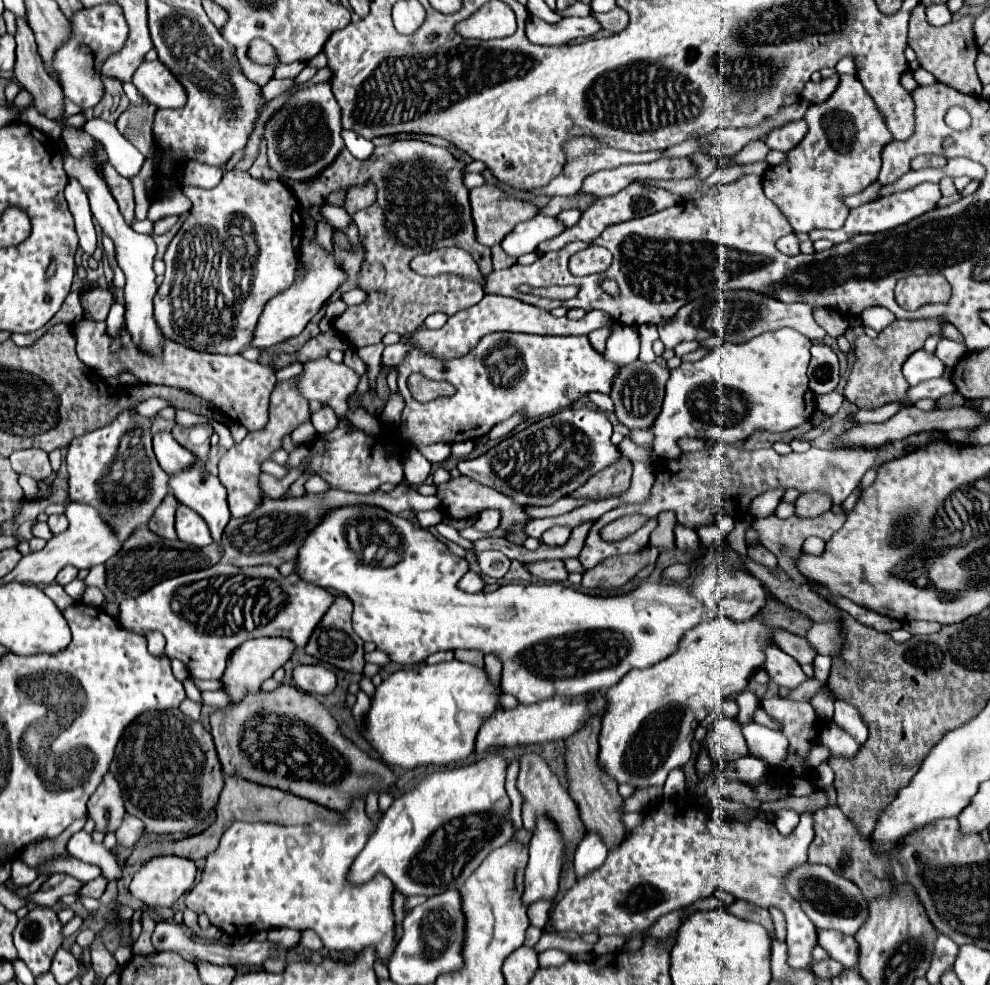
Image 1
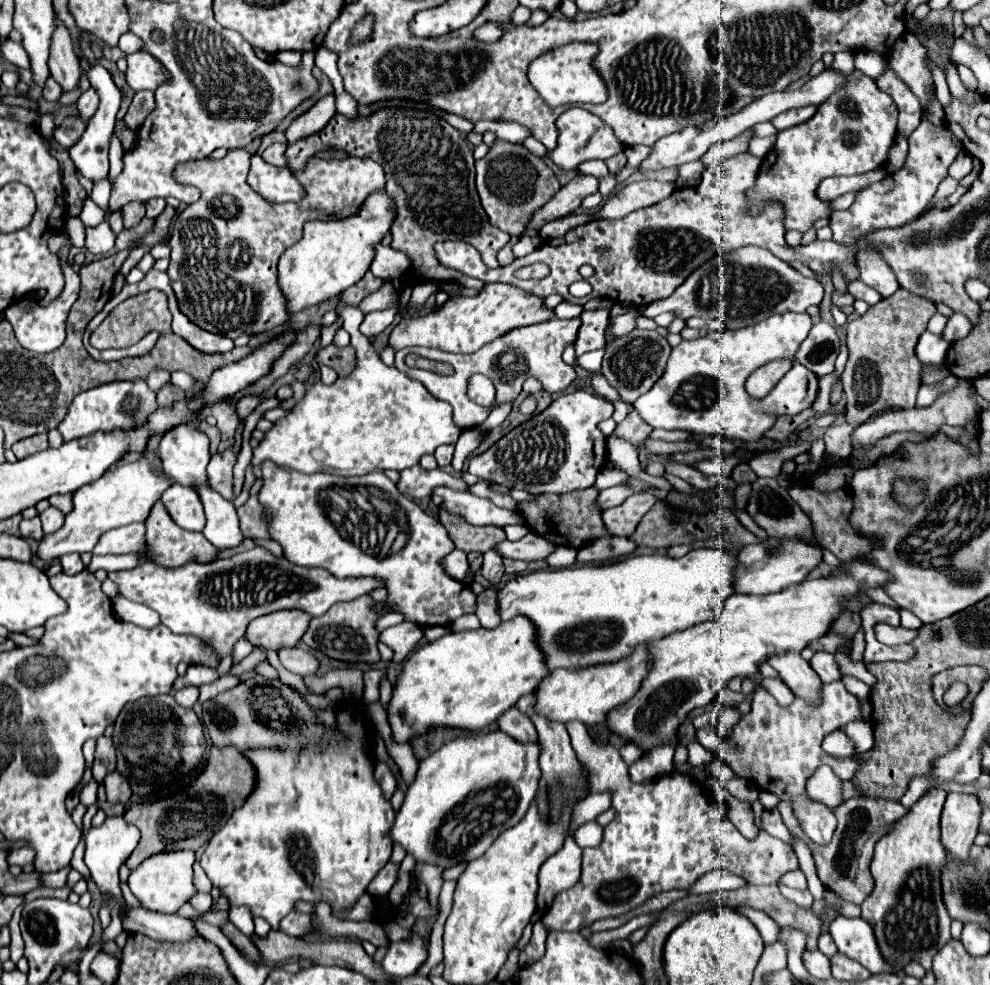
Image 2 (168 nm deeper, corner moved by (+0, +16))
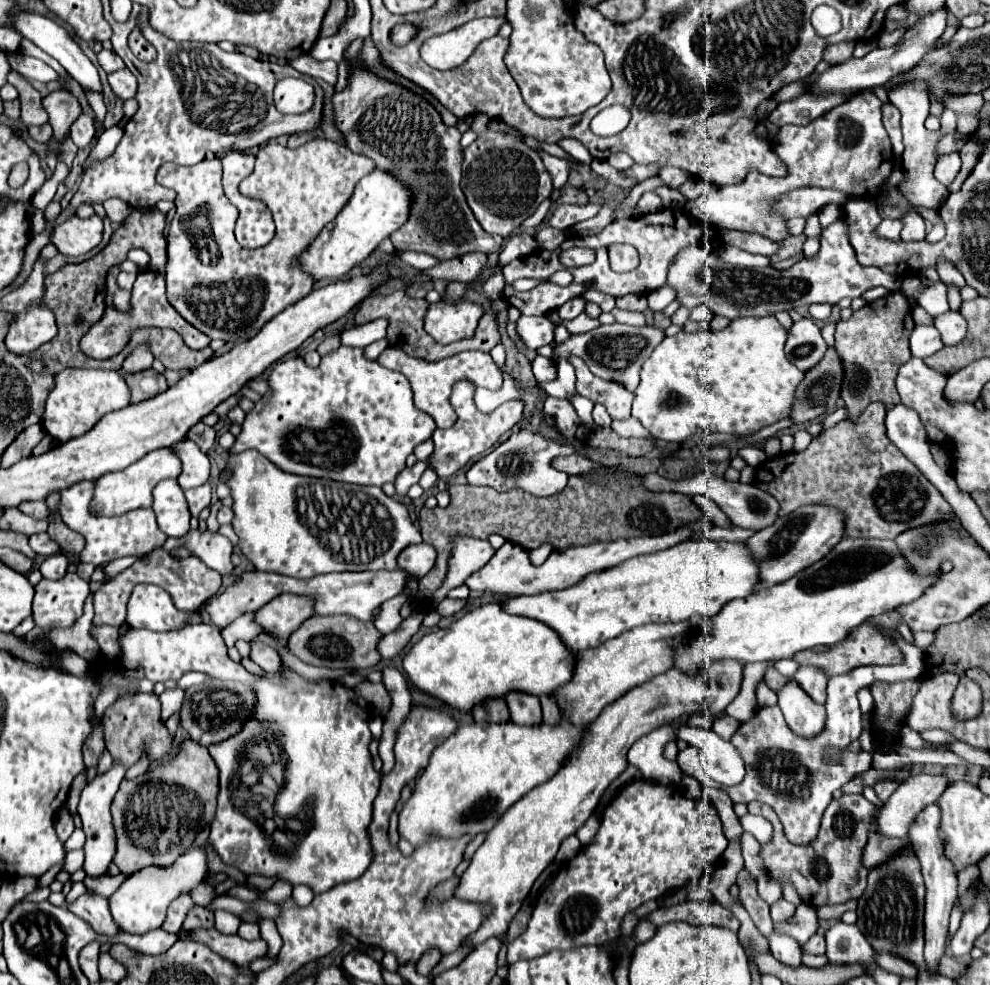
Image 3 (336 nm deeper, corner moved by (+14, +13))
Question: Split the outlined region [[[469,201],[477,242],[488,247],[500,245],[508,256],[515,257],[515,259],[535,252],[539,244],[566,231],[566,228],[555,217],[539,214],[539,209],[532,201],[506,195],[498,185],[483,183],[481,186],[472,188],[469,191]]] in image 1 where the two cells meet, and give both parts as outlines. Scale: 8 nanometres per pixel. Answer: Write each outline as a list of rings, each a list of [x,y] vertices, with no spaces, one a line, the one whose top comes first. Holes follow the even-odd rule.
[[[485,183],[469,191],[469,201],[476,240],[488,247],[500,245],[503,237],[507,236],[517,224],[532,220],[539,211],[532,201],[524,201],[512,195],[506,195],[500,186]]]
[[[538,213],[532,220],[517,224],[500,241],[500,247],[508,256],[517,259],[524,254],[535,252],[539,244],[564,231],[566,228],[561,225],[558,219]]]

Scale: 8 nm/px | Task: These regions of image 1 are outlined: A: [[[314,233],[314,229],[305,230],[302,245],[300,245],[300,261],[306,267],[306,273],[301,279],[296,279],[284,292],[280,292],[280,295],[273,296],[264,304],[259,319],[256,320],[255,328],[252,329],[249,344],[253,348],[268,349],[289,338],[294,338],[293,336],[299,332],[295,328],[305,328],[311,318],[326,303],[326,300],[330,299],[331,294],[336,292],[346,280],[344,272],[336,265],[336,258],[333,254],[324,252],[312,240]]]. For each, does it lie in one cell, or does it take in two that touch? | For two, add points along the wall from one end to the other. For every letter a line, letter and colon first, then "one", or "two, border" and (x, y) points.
A: one

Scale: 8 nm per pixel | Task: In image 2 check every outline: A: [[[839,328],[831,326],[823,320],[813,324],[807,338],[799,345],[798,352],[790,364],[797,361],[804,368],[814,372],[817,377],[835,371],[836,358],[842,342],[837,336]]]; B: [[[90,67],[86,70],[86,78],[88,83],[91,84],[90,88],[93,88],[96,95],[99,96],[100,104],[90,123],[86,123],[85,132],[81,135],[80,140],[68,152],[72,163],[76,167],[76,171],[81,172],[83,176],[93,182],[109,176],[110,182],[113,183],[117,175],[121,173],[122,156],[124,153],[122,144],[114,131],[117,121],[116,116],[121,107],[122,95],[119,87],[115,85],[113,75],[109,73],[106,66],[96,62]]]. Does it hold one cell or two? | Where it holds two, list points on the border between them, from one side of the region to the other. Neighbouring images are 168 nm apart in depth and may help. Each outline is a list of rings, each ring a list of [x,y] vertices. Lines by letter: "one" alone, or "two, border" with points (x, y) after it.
A: one
B: two, border (114, 131), (110, 135), (108, 142), (108, 175)

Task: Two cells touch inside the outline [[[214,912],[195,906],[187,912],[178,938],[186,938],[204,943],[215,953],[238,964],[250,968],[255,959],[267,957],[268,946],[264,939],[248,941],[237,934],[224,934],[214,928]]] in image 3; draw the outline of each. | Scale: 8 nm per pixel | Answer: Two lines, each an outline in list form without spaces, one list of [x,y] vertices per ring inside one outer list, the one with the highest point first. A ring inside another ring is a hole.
[[[195,906],[187,912],[180,931],[192,933],[198,929],[212,929],[214,926],[214,912],[200,906]]]
[[[198,929],[192,933],[180,931],[178,938],[186,938],[204,943],[215,953],[238,964],[239,967],[250,968],[255,959],[267,957],[268,946],[264,939],[248,941],[237,934],[224,934],[217,929]]]

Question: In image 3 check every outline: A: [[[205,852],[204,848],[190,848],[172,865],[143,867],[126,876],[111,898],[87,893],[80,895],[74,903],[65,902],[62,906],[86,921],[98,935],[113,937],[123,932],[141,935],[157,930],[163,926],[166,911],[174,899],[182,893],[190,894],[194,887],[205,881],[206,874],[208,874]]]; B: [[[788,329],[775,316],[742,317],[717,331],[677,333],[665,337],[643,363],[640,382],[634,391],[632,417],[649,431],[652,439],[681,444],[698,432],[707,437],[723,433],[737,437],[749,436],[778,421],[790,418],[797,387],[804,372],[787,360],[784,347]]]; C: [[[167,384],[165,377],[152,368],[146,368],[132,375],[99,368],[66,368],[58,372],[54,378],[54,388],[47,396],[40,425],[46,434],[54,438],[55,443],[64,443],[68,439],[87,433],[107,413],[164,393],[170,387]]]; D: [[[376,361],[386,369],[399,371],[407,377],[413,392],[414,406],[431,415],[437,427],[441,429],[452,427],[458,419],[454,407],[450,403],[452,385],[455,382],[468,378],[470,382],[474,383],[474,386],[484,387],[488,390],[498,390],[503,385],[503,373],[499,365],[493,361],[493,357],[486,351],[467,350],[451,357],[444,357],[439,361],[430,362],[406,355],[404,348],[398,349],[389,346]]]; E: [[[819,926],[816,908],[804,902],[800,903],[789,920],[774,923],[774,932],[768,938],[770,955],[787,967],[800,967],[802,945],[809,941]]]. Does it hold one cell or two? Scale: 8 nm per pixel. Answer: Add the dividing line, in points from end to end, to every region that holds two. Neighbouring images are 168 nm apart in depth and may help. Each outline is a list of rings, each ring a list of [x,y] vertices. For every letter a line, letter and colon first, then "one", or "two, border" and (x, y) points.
A: two, border (108, 898), (110, 914), (124, 931)
B: one
C: two, border (124, 374), (129, 389), (132, 403)
D: one
E: two, border (774, 932), (780, 931), (788, 934), (801, 946)

